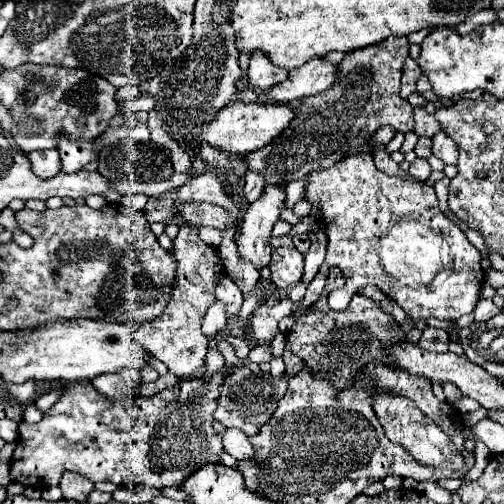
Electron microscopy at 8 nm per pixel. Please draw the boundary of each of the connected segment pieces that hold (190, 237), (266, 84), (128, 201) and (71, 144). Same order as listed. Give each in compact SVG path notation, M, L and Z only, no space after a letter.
M192 225L180 227L174 239L172 255L178 267L176 267L176 281L172 287L170 301L158 319L138 327L138 331L134 333L134 339L138 347L144 347L144 351L160 359L172 373L176 373L178 377L188 377L192 371L204 365L204 359L208 353L208 337L202 335L200 325L206 311L216 301L214 287L216 287L216 279L224 275L224 265L218 249L204 243L198 237L198 229Z
M254 53L250 57L250 69L248 69L248 79L254 89L258 91L268 91L276 83L284 81L288 77L286 69L280 69L268 61L268 57L262 53Z
M133 194L133 195L123 195L119 199L118 203L122 203L122 205L126 205L126 207L134 207L138 210L142 210L146 203L148 201L148 198L144 194Z
M58 139L58 151L61 155L61 170L64 173L76 173L94 157L94 141L70 141Z

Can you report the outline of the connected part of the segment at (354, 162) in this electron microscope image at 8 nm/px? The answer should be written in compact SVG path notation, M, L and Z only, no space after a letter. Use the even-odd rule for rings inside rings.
M358 153L358 155L340 159L340 163L334 163L328 171L312 171L310 183L306 187L306 199L310 203L318 205L320 217L324 223L324 231L326 231L326 239L328 239L324 265L320 267L314 281L310 283L306 297L298 305L290 297L286 297L274 307L260 305L256 309L256 313L252 315L252 323L250 323L250 327L252 327L250 337L254 341L260 341L260 343L272 341L274 335L278 333L280 319L294 315L296 311L312 305L320 297L320 293L326 285L328 269L332 269L332 267L338 267L344 273L346 280L343 288L336 289L329 295L329 307L335 311L346 310L353 295L366 285L378 287L384 295L394 299L406 311L406 315L410 315L414 321L430 319L430 317L456 321L458 317L474 311L478 297L480 297L480 285L484 281L484 271L480 267L482 257L476 251L476 247L470 245L464 231L460 231L460 227L456 227L440 211L436 193L426 183L414 181L410 177L402 179L402 177L386 175L376 169L370 153ZM422 279L432 279L432 281L426 285L426 283L422 283Z

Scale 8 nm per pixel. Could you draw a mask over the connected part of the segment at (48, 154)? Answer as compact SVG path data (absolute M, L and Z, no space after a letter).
M52 149L52 151L32 151L32 153L28 153L28 159L32 163L32 171L38 177L50 179L60 171L60 157L58 157L56 149Z

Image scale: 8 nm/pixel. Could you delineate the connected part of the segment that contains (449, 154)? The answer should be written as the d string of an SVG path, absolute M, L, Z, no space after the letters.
M438 131L434 135L434 157L444 161L446 165L456 165L456 159L458 159L456 143L452 139L448 139L448 135L442 131Z

